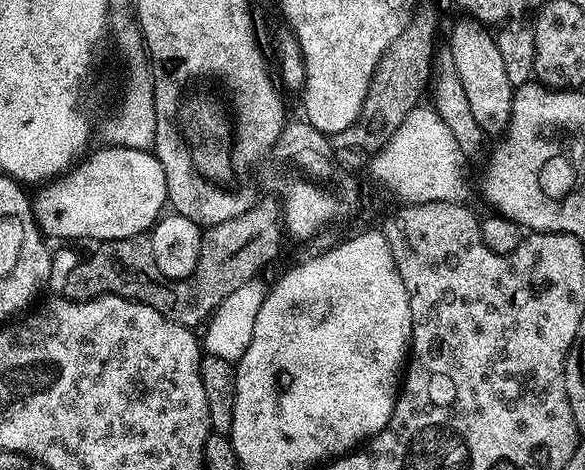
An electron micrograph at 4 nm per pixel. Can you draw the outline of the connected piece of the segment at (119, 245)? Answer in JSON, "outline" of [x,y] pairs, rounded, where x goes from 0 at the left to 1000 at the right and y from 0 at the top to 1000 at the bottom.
{"outline":[[[431,445],[403,460],[403,468],[386,468],[383,477],[357,483],[345,502],[338,568],[321,591],[287,591],[279,583],[272,543],[270,549],[263,543],[255,504],[173,517],[162,540],[149,549],[145,543],[133,566],[123,570],[116,604],[109,604],[103,619],[104,632],[120,643],[150,643],[179,626],[203,626],[207,634],[227,634],[267,655],[267,664],[301,689],[344,696],[381,638],[397,630],[403,613],[436,598],[441,581],[480,536],[484,491],[441,489],[441,453],[439,445]]]}

